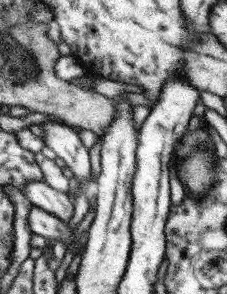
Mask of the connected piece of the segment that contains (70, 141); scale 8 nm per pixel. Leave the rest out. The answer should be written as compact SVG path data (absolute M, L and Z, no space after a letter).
M54 118L41 123L44 127L44 142L57 153L72 171L79 185L92 182L89 173L89 155L78 139L78 130Z

